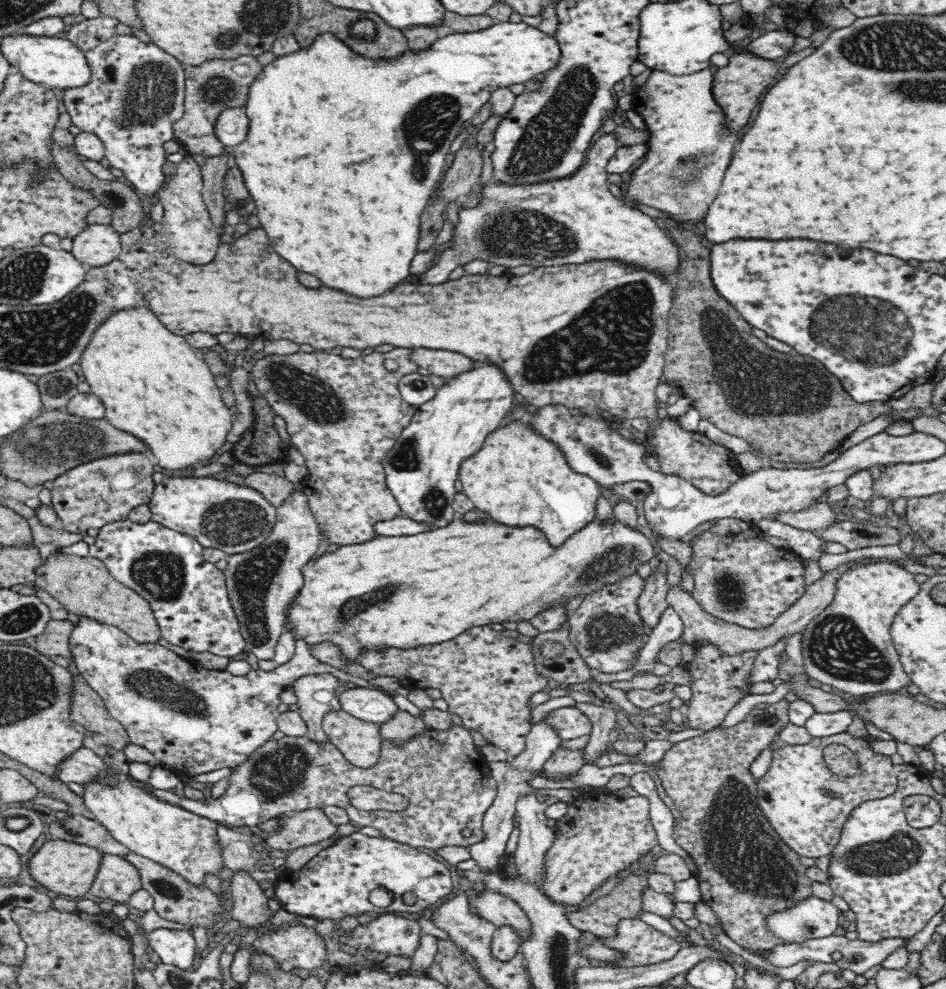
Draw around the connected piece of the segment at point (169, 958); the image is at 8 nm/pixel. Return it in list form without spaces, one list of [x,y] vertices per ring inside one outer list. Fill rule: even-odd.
[[[158,928],[146,934],[149,944],[163,964],[188,971],[195,958],[193,934],[184,930]]]

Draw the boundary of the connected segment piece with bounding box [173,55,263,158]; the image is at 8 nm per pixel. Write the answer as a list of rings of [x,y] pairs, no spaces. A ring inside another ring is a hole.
[[[252,55],[231,59],[208,59],[202,64],[185,65],[185,112],[173,123],[173,140],[183,146],[186,153],[202,158],[216,158],[224,154],[224,145],[213,133],[216,117],[221,110],[243,107],[248,94],[248,85],[263,67]]]

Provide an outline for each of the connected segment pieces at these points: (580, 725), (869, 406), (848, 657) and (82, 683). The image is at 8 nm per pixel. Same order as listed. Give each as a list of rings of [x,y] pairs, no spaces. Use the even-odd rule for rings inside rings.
[[[562,706],[550,710],[543,719],[556,737],[560,740],[574,740],[583,736],[591,736],[593,724],[576,706]]]
[[[659,221],[664,233],[668,235],[668,239],[676,245],[677,255],[680,259],[678,264],[678,274],[674,279],[673,287],[673,301],[671,304],[671,311],[668,313],[667,321],[669,324],[669,334],[667,338],[668,348],[665,352],[665,364],[663,370],[663,381],[670,384],[673,389],[677,389],[681,395],[687,396],[691,400],[691,408],[696,409],[701,416],[701,420],[707,420],[716,425],[716,428],[724,431],[730,436],[736,436],[741,438],[744,442],[747,442],[748,446],[751,446],[752,452],[761,452],[764,456],[774,460],[774,462],[798,462],[798,464],[810,464],[812,462],[818,462],[822,460],[828,452],[834,452],[834,450],[840,449],[843,442],[861,425],[872,417],[884,414],[890,410],[891,406],[889,401],[872,401],[868,403],[859,403],[852,400],[841,387],[840,381],[824,368],[824,365],[817,360],[808,358],[807,356],[800,356],[795,352],[784,354],[782,352],[776,352],[772,348],[768,347],[766,342],[761,342],[758,338],[753,337],[752,327],[741,317],[738,312],[727,300],[721,298],[717,293],[717,290],[713,287],[713,283],[710,275],[710,259],[708,249],[702,246],[700,243],[700,236],[696,236],[693,229],[686,230],[679,224],[674,224],[670,221]]]
[[[860,559],[846,567],[835,580],[835,593],[832,602],[822,609],[800,633],[800,654],[804,672],[809,679],[817,680],[844,691],[848,696],[864,694],[886,694],[899,692],[912,683],[904,672],[891,634],[892,619],[899,613],[900,607],[906,604],[919,591],[919,584],[914,575],[902,565],[890,559]]]
[[[80,674],[72,675],[72,692],[70,692],[70,719],[77,724],[80,724],[86,731],[97,732],[110,739],[114,749],[121,750],[125,744],[130,744],[127,732],[122,724],[119,724],[112,716],[109,716],[108,710],[100,696],[92,691],[92,688],[84,677]]]

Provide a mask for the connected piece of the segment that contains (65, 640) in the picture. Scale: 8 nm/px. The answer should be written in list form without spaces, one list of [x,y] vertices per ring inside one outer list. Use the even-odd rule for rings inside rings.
[[[50,619],[45,629],[35,636],[37,650],[42,651],[46,656],[56,654],[69,659],[69,636],[73,629],[73,623],[69,619]]]

